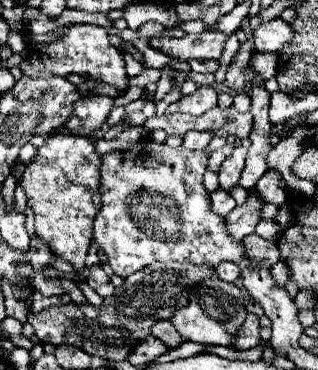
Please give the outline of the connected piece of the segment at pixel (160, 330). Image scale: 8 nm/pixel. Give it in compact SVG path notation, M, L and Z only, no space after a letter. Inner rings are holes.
M159 321L151 327L151 335L161 339L165 345L169 345L171 349L175 349L177 345L181 345L181 335L175 331L175 327L171 325L171 321Z

